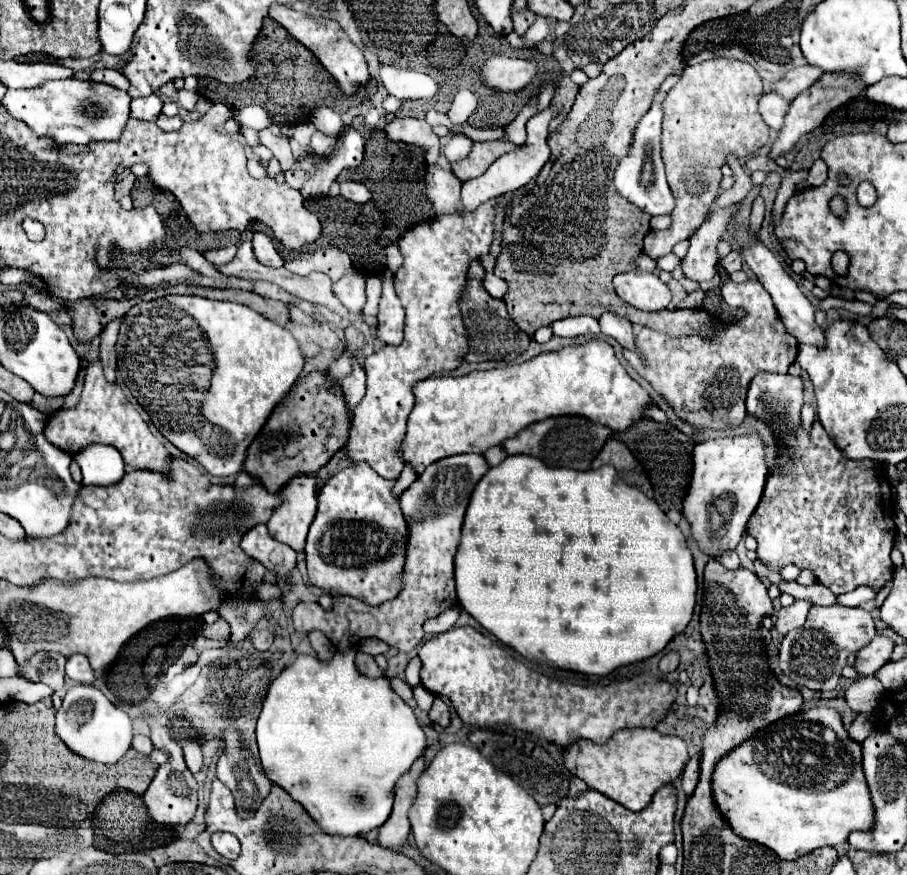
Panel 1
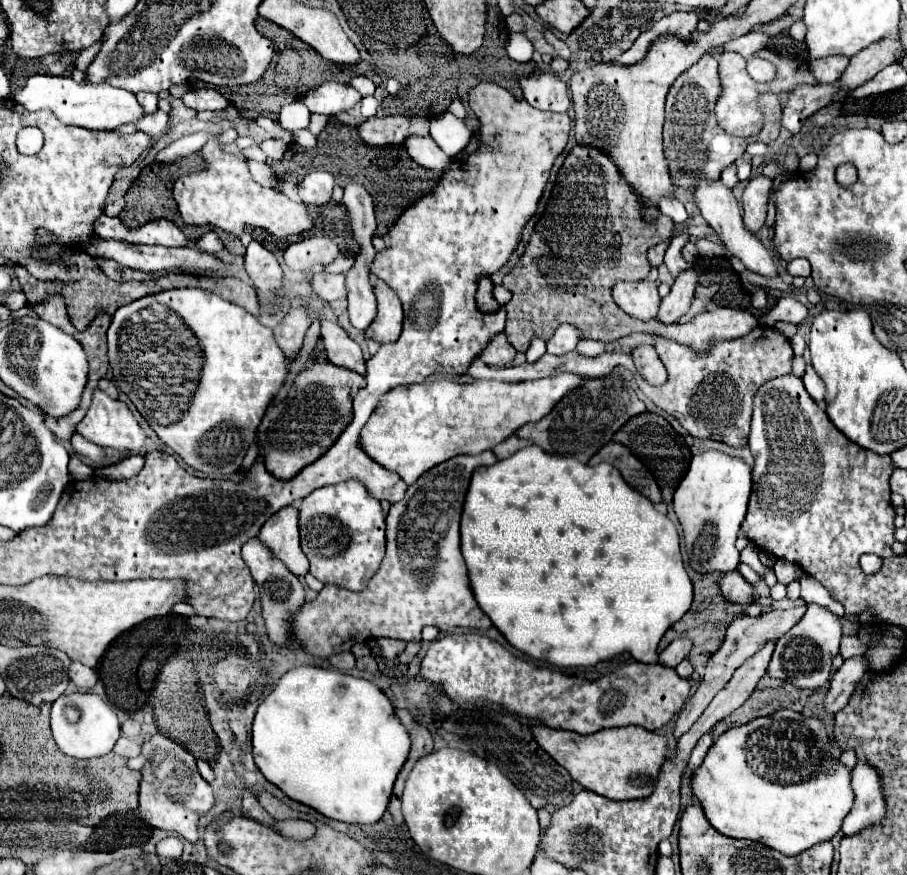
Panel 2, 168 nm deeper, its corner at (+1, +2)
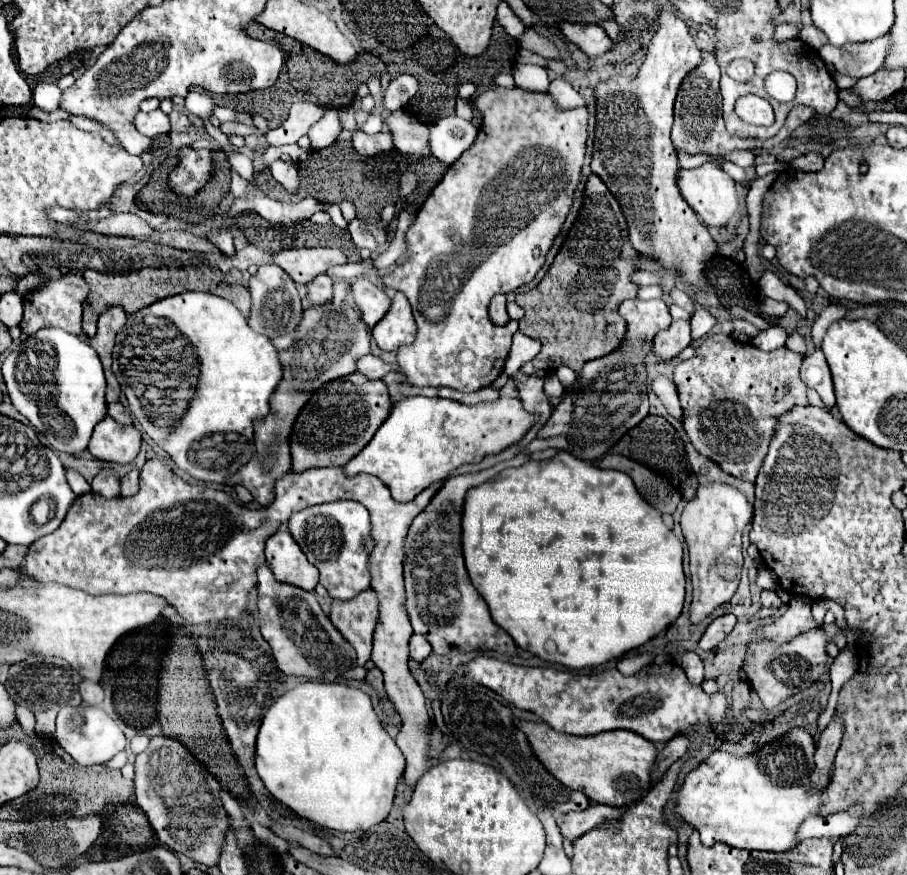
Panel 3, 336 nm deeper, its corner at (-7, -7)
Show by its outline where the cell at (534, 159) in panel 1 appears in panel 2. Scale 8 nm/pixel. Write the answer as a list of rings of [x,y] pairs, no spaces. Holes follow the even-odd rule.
[[[544,72],[538,78],[534,76],[520,78],[520,86],[522,86],[524,98],[530,104],[536,104],[538,110],[550,110],[550,112],[568,110],[568,104],[570,104],[568,88],[554,72]]]

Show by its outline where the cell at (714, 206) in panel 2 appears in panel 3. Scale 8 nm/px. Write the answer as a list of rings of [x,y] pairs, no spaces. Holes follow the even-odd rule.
[[[704,163],[696,169],[680,169],[676,183],[680,187],[680,195],[684,201],[698,213],[698,217],[706,225],[714,227],[730,227],[740,219],[738,211],[738,193],[734,187],[734,181],[722,171],[720,165],[716,163]]]

